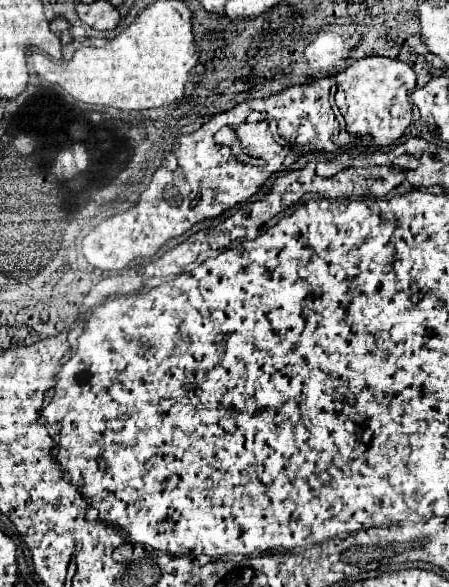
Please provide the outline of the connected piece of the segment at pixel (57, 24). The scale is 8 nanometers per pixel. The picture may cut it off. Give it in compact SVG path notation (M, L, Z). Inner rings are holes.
M55 18L51 22L51 32L57 34L57 38L61 40L61 44L69 44L71 42L71 34L69 34L69 22L65 18Z

